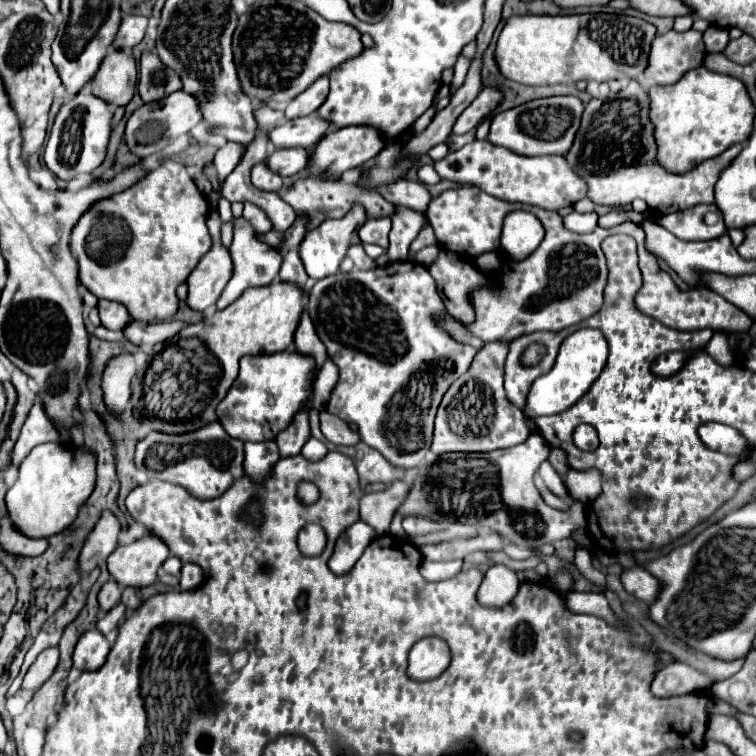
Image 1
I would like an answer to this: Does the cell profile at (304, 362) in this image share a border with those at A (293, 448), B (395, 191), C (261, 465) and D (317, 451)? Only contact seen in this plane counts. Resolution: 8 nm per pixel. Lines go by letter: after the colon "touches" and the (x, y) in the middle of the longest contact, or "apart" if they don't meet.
A: touches (290, 422)
B: apart
C: touches (258, 441)
D: apart

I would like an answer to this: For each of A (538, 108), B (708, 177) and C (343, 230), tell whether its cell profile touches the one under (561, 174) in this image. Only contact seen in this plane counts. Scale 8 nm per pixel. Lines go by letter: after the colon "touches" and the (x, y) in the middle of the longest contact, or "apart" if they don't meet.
A: touches (523, 155)
B: touches (578, 174)
C: apart

